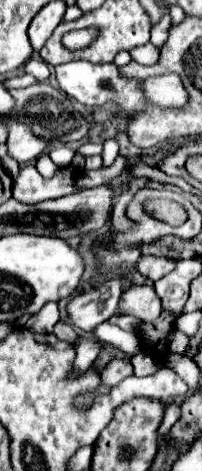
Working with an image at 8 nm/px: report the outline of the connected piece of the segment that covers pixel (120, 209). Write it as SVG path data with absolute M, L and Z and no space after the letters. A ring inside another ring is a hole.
M134 179L134 181L130 181L130 185L122 191L122 195L118 197L118 201L116 201L116 205L114 205L114 209L112 209L112 227L114 229L118 229L118 231L126 231L128 227L130 227L130 221L126 219L126 205L130 203L130 199L134 197L134 193L136 193L136 189L138 187L144 187L146 185L146 181L142 179L142 181L138 181L138 179Z

